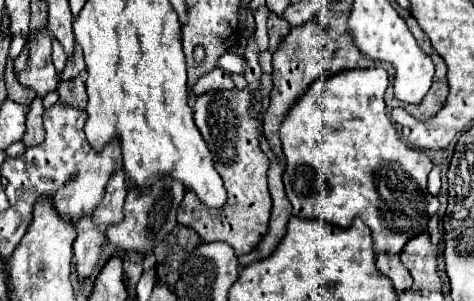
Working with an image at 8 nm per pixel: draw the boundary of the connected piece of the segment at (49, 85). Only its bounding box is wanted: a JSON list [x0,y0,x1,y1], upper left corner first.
[18,29,58,97]

